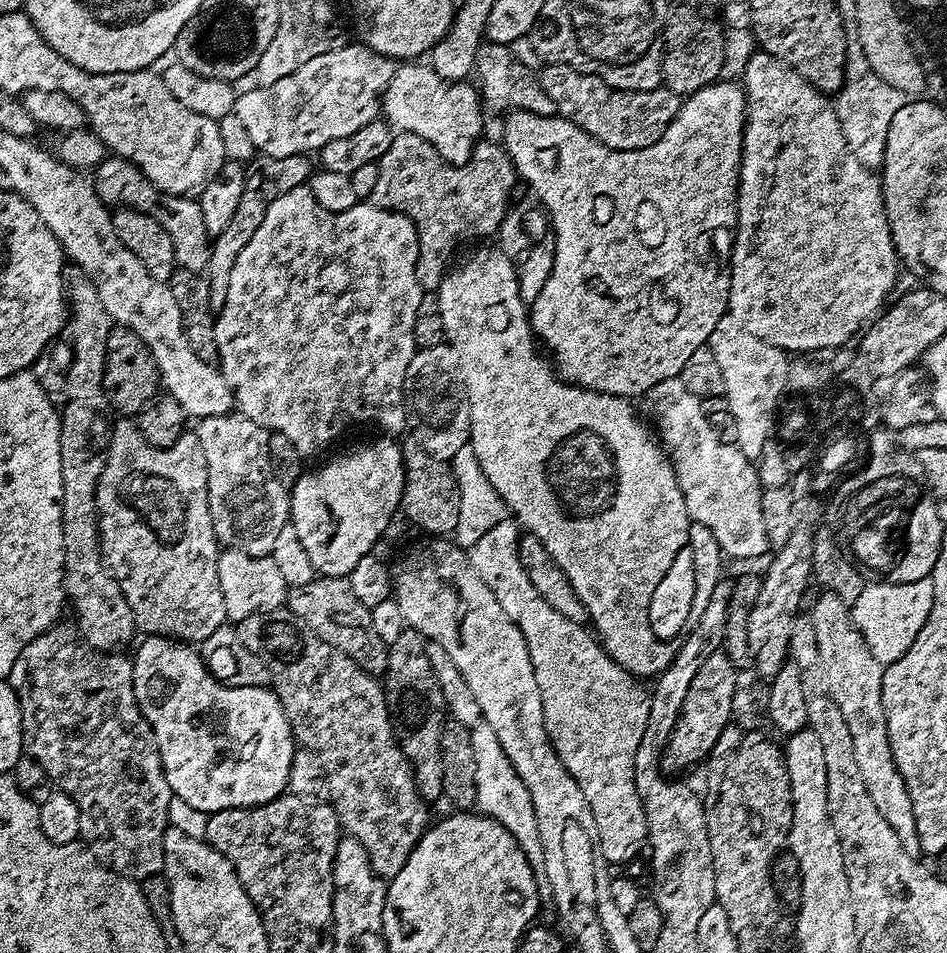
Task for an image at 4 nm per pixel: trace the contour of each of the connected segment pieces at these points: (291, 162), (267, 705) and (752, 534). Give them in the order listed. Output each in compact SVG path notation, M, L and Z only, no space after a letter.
M260 154L247 165L242 186L242 202L238 202L238 210L234 210L234 215L230 217L230 226L226 226L226 230L222 230L222 234L218 234L211 241L208 261L203 270L203 275L210 286L210 306L213 313L222 310L226 294L232 288L230 273L234 271L234 262L238 262L238 254L242 254L246 242L254 238L254 230L258 230L270 202L274 202L274 198L282 198L286 190L294 190L309 183L314 164L308 160L311 159L307 155L274 158Z
M148 634L131 657L134 694L154 730L166 782L175 799L209 814L223 808L253 808L285 795L290 762L296 753L292 728L271 687L227 688L212 677L195 647L167 636Z
M678 378L658 382L658 386L646 390L642 397L648 411L647 419L668 454L682 490L689 521L706 526L706 530L718 538L718 546L725 557L752 560L770 548L766 522L762 522L762 489L756 465L735 444L718 442L718 434L710 430L700 402L700 397L690 394Z

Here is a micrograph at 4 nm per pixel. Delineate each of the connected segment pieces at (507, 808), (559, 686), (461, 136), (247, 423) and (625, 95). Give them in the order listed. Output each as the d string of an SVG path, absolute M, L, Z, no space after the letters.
M485 722L471 729L474 748L474 782L476 783L476 808L491 820L497 820L518 842L522 854L530 862L532 871L540 874L544 870L542 838L538 834L538 818L534 818L534 806L530 802L530 790L518 778L510 758L506 756L497 735Z
M507 518L500 525L486 531L478 542L467 549L468 560L478 578L482 578L482 582L498 598L499 605L510 616L510 621L518 626L518 630L522 630L522 638L526 638L534 678L540 691L548 741L562 766L566 766L566 770L582 790L594 814L594 826L598 826L598 842L605 860L612 866L624 864L635 858L635 848L639 844L643 845L648 838L646 814L634 786L634 754L638 751L638 742L642 742L646 718L650 718L650 692L647 687L640 685L643 683L637 677L631 676L625 668L609 658L599 639L584 624L570 622L570 618L562 618L562 614L558 614L554 606L546 606L538 590L534 590L530 578L526 578L526 570L522 570L521 535L521 529Z
M404 62L397 67L394 78L390 78L388 88L382 97L382 116L400 132L418 134L438 150L438 154L448 164L467 164L472 152L481 139L484 128L485 109L482 107L481 94L471 83L463 80L443 80L438 73L424 62Z
M238 410L221 416L205 416L197 424L200 425L195 425L194 431L202 442L202 454L206 454L208 509L217 541L229 549L236 549L247 555L271 554L278 534L290 522L290 496L270 470L269 433Z
M544 64L538 75L542 90L554 101L559 115L614 150L642 150L654 146L654 142L666 134L666 126L674 122L682 103L678 94L663 86L637 92L622 90L565 64Z

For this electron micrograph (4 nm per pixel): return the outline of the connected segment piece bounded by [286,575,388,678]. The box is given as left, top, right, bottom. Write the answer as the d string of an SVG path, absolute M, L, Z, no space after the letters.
M317 575L305 585L289 587L286 608L304 627L322 638L322 642L334 646L334 650L342 650L361 670L383 677L388 665L388 645L374 634L371 611L354 598L345 577Z

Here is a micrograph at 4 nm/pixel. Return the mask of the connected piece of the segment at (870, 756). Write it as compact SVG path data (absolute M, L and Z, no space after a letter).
M824 590L819 594L821 596L813 602L810 613L814 638L818 638L818 654L822 654L822 666L826 670L828 689L834 702L838 702L838 710L842 710L842 718L846 718L850 738L854 741L854 755L855 761L858 762L859 773L862 774L871 801L898 834L902 846L911 856L919 857L920 843L910 794L894 762L886 730L886 714L882 706L882 678L885 665L880 664L878 658L874 658L874 654L870 654L870 646L866 646L862 634L856 628L856 623L852 621L849 605L833 592Z

